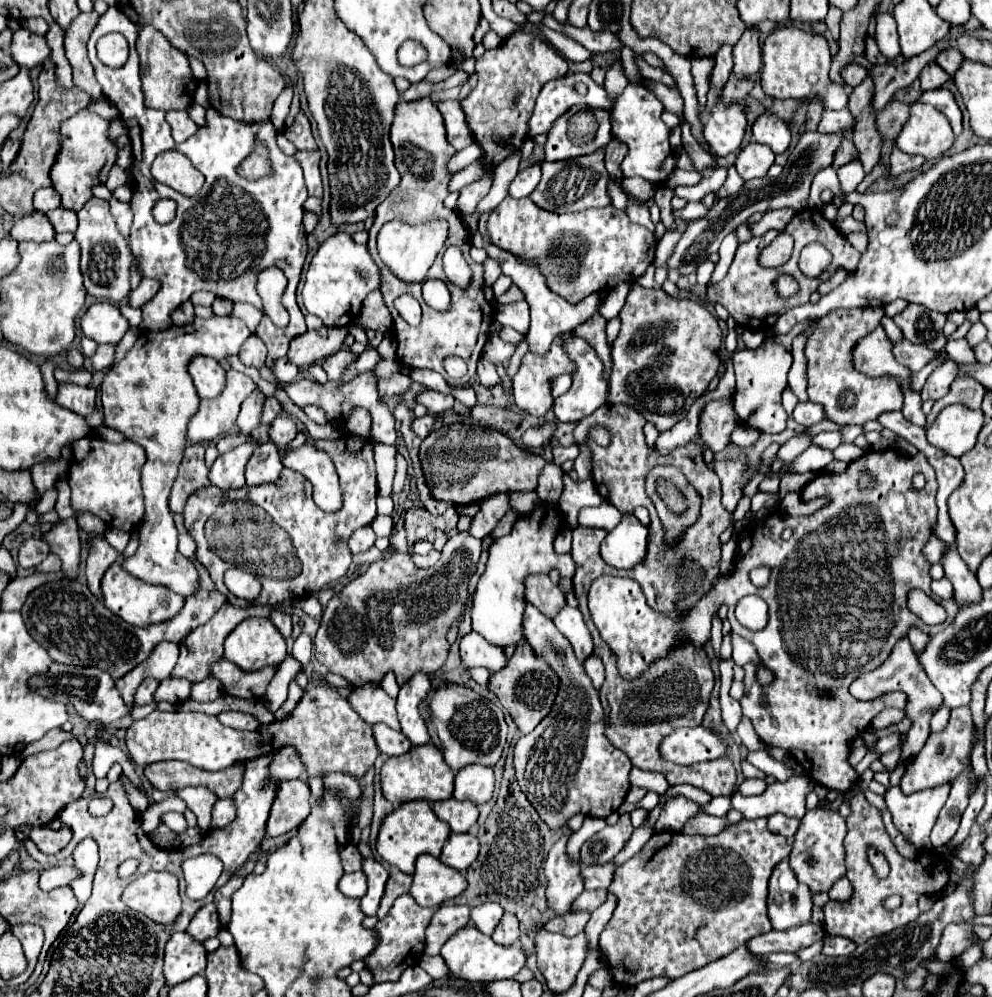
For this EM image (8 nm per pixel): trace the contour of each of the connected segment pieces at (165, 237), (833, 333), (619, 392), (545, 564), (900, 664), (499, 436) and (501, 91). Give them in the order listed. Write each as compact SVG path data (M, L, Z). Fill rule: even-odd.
M109 7L105 15L101 15L99 23L95 25L91 39L89 39L89 59L95 67L95 77L103 87L105 97L117 107L119 119L125 123L129 131L129 139L133 145L133 163L131 163L131 177L133 177L133 197L131 197L131 211L133 211L133 225L129 235L129 245L133 255L137 257L137 269L143 277L153 277L161 281L161 289L157 295L147 301L143 309L143 327L151 331L165 331L171 325L171 311L177 309L183 301L187 301L195 291L211 291L217 297L231 299L231 301L245 301L263 309L261 297L257 295L255 283L257 273L265 267L277 265L287 275L287 289L283 295L283 305L291 315L287 327L279 329L273 321L263 315L257 337L267 345L267 361L265 365L273 371L273 363L279 357L287 355L289 341L307 331L305 319L301 309L295 301L295 289L299 283L301 267L307 255L307 241L303 231L303 201L307 199L307 189L303 183L301 167L297 165L295 157L287 157L275 143L277 131L271 121L263 123L241 123L233 121L213 107L207 109L207 127L201 127L193 137L185 143L175 143L169 123L165 121L165 111L149 109L143 103L141 79L139 79L139 55L135 51L137 41L137 25L133 25L117 7ZM107 33L121 33L129 41L129 59L123 67L111 69L103 65L97 57L95 45L101 35ZM257 143L265 143L269 149L271 173L249 181L241 179L237 173L237 165L241 165L241 153L251 153ZM165 151L179 151L187 155L203 175L205 175L205 189L197 197L183 197L173 189L173 197L177 201L177 215L171 223L159 225L153 221L151 209L157 199L169 197L169 187L157 183L151 177L151 163L159 153Z
M835 309L821 317L815 333L809 337L805 347L807 357L807 379L809 379L809 399L823 405L825 419L839 425L863 425L869 419L877 419L885 411L899 411L903 405L901 387L891 377L867 377L853 369L851 349L853 345L871 333L885 311L877 309Z
M637 283L633 285L633 289L631 289L631 293L629 293L629 297L627 297L627 303L625 303L625 307L621 309L621 331L619 331L619 335L617 335L617 339L613 341L613 345L611 345L611 359L613 359L613 369L611 369L611 375L609 375L609 403L629 403L629 405L633 405L633 407L637 407L643 415L645 415L645 419L647 421L653 421L655 423L655 427L659 429L659 431L667 431L667 429L671 429L681 417L685 417L685 413L689 411L689 407L693 405L693 401L695 399L699 399L705 391L707 391L707 387L709 387L709 383L711 383L711 379L715 377L715 373L717 373L717 367L719 367L719 363L721 363L721 359L717 357L717 351L721 349L721 329L719 329L719 323L717 323L717 319L703 307L703 305L699 305L697 301L691 301L691 299L683 299L683 297L671 297L671 295L667 295L663 289L643 289L643 287L639 287Z
M541 503L525 517L517 517L513 531L505 537L499 537L489 547L489 561L487 569L481 575L477 583L477 591L473 595L471 605L471 625L473 631L479 631L489 643L493 645L511 645L519 643L523 639L523 611L527 605L525 599L525 577L529 575L549 575L551 569L557 569L561 577L573 577L575 573L575 561L571 559L571 553L559 555L553 549L553 541L557 533L563 529L565 519L561 517L561 511L555 505Z
M903 637L891 651L891 655L887 657L887 661L883 665L879 665L877 669L873 669L871 673L863 673L859 675L849 689L857 699L861 701L871 701L877 699L883 693L889 691L903 691L907 695L907 709L905 715L911 719L911 729L907 733L907 741L903 743L903 751L901 751L901 763L911 761L911 757L915 757L919 753L919 749L925 745L927 737L929 737L929 719L933 715L933 711L937 707L943 705L943 697L941 693L929 683L925 671L921 669L921 665L917 663L917 657L913 653L913 647L909 643L907 637Z
M451 423L429 433L429 437L425 437L419 447L419 461L431 497L435 501L445 501L453 505L479 503L495 493L505 493L505 491L535 491L537 477L545 465L545 459L541 455L517 447L505 433L473 423Z
M523 31L511 33L497 49L485 51L485 55L475 61L475 67L479 77L477 87L471 91L467 99L461 101L461 105L467 115L467 123L473 129L475 141L485 151L483 163L491 173L489 177L483 177L483 181L475 181L461 189L461 197L455 207L455 211L461 217L471 215L477 203L489 193L493 181L493 167L507 159L511 153L521 149L527 137L527 123L541 87L551 79L565 76L569 71L567 59L551 43L543 41L535 33Z

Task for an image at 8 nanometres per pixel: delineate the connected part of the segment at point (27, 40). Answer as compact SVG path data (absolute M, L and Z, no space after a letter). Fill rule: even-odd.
M19 29L13 33L11 41L11 57L17 61L19 67L35 67L41 65L45 59L49 59L51 49L45 41L45 37L29 33L27 29Z

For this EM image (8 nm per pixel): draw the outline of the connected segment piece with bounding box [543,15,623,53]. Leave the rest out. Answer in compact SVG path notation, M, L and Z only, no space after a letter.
M547 15L543 19L543 23L555 31L561 31L565 35L569 35L571 39L579 41L583 47L587 47L591 53L609 53L609 51L621 51L623 49L623 43L621 39L611 33L611 31L591 31L589 27L585 29L577 29L569 23L557 23L551 15Z

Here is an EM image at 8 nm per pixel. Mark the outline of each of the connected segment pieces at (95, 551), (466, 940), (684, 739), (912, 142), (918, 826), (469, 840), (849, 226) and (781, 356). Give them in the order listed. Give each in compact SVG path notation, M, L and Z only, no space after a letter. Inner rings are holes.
M95 537L91 541L91 549L89 549L89 557L87 557L87 569L85 569L85 583L89 587L89 591L101 601L101 577L107 571L107 567L111 563L115 563L117 559L121 559L121 553L115 551L103 537Z
M465 927L455 933L443 947L441 957L445 959L451 973L465 981L497 981L497 979L513 979L525 965L525 953L519 945L501 947L491 937L483 935L477 927Z
M701 725L693 729L679 729L671 733L661 745L661 755L665 757L665 761L673 761L679 765L719 759L725 755L725 751L727 741Z
M913 103L911 117L905 123L897 147L909 155L921 155L927 161L943 157L943 153L953 145L955 135L943 113L937 113L931 105Z
M951 783L933 787L931 791L929 791L929 789L923 789L923 791L911 793L911 795L903 795L901 789L897 789L897 787L893 787L891 791L885 793L885 803L887 803L887 809L890 815L893 815L895 827L897 827L897 829L905 835L905 839L911 841L919 851L929 851L929 849L931 849L929 833L931 833L931 829L933 829L933 825L935 825L935 821L937 821L939 811L943 809L943 805L945 805L945 801L947 801L949 789L951 789Z
M451 833L439 859L457 871L467 871L467 867L477 859L477 853L479 841L473 833Z
M852 215L844 219L841 219L836 224L837 229L844 235L848 235L851 232L863 232L867 233L867 228L864 223L859 223L856 221Z
M767 341L767 343L761 343L757 349L735 351L731 361L737 377L733 407L739 419L761 433L781 433L787 421L787 413L781 405L781 393L783 389L787 389L787 373L791 369L789 349L783 347L781 343Z

